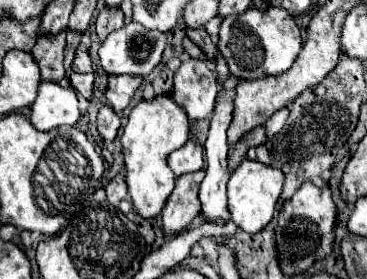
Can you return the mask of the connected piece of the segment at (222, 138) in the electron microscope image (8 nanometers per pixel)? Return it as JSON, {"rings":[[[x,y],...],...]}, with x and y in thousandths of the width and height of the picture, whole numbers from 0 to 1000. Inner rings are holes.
{"rings":[[[635,265],[608,287],[608,315],[586,358],[586,394],[575,416],[575,452],[569,452],[569,480],[564,480],[564,509],[559,509],[559,566],[564,566],[564,631],[553,638],[548,667],[542,667],[542,717],[548,717],[548,760],[564,789],[608,789],[619,796],[629,781],[624,753],[619,753],[619,695],[613,695],[613,659],[624,645],[624,616],[619,616],[619,459],[629,444],[629,351],[640,330],[651,280],[640,280]]]}

